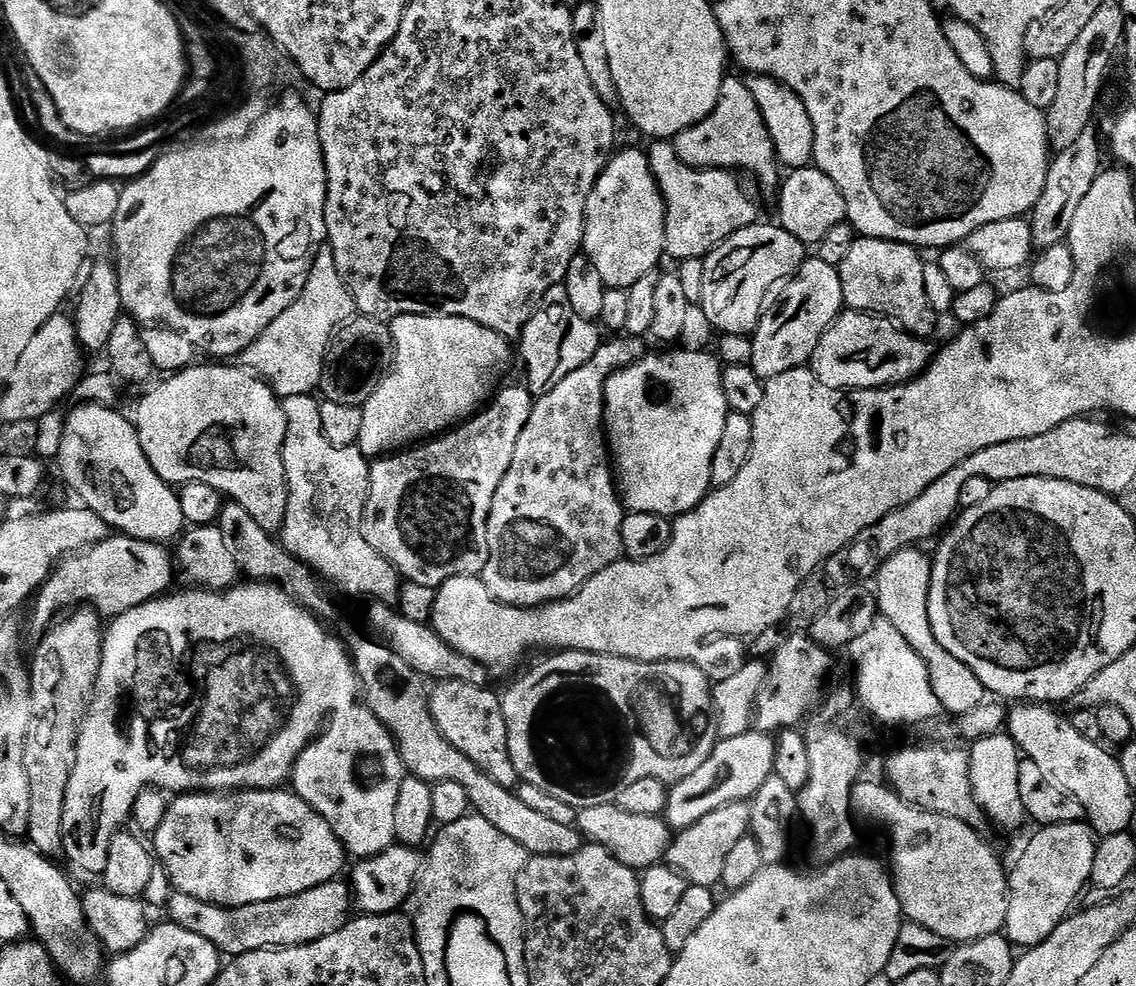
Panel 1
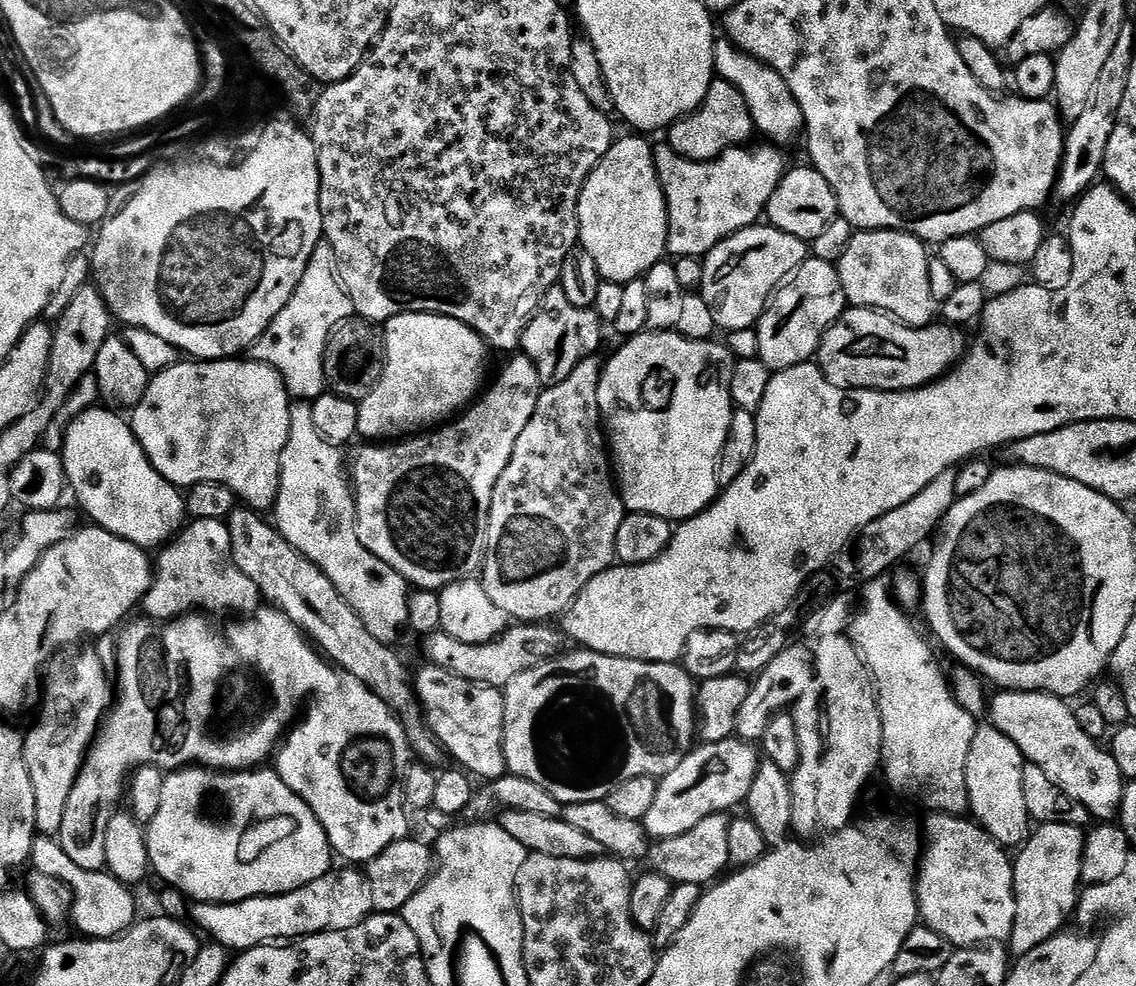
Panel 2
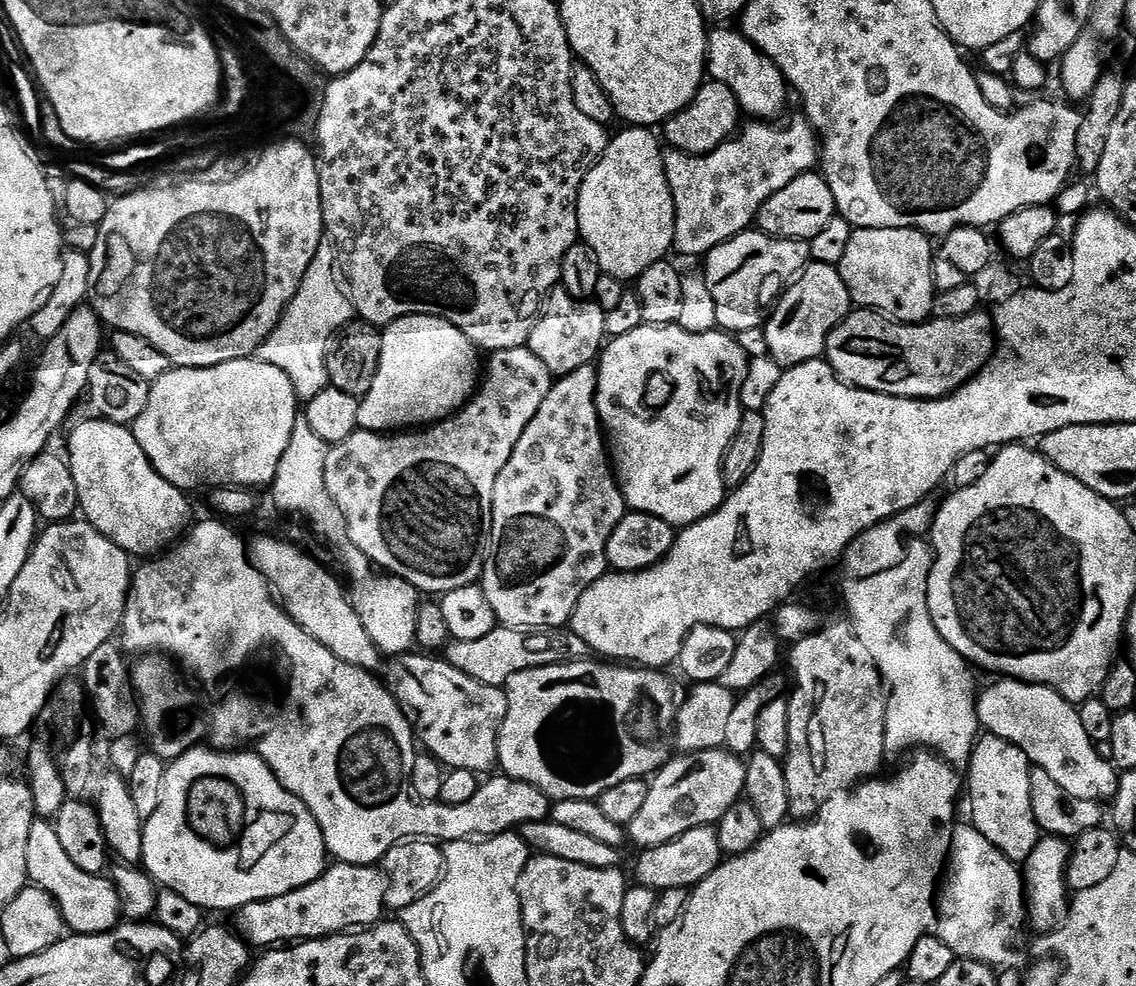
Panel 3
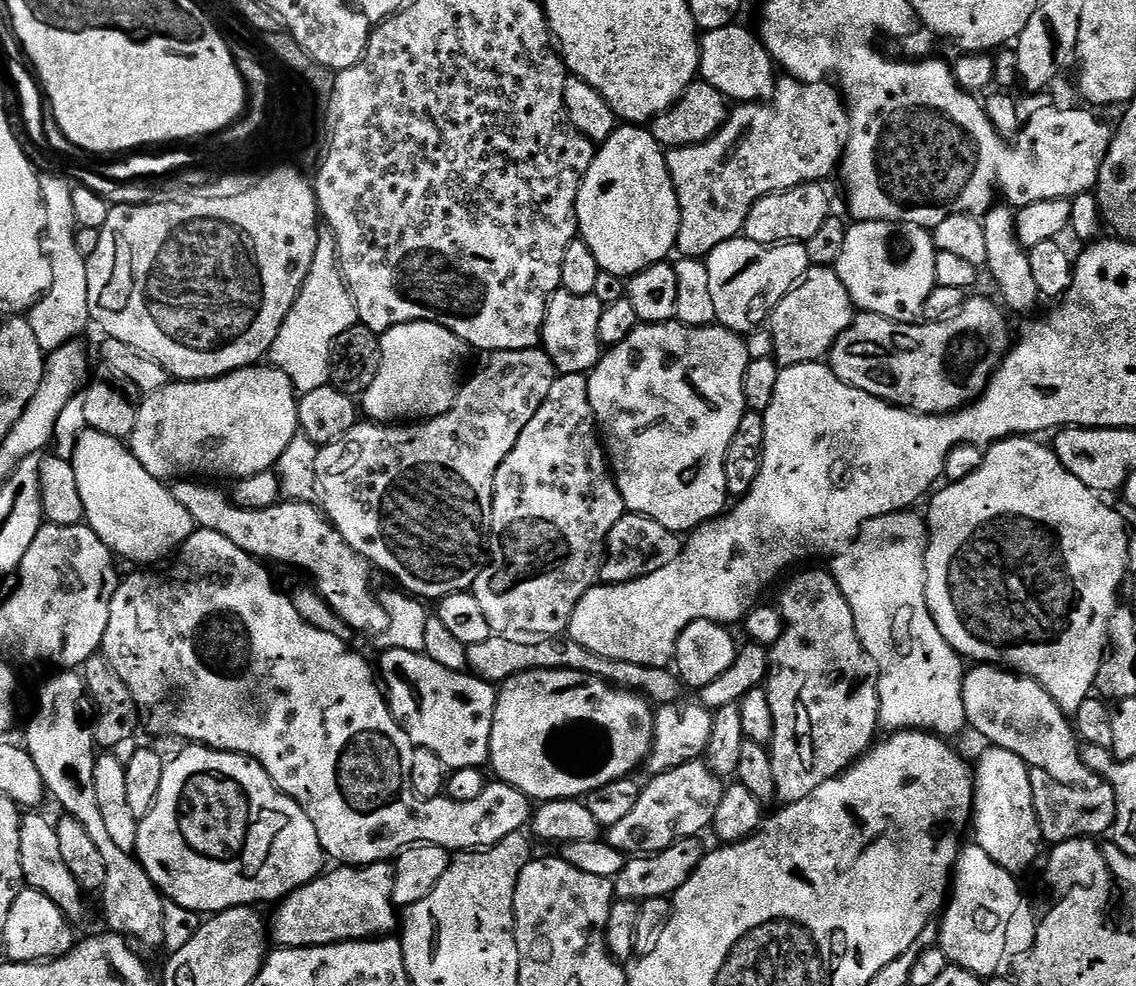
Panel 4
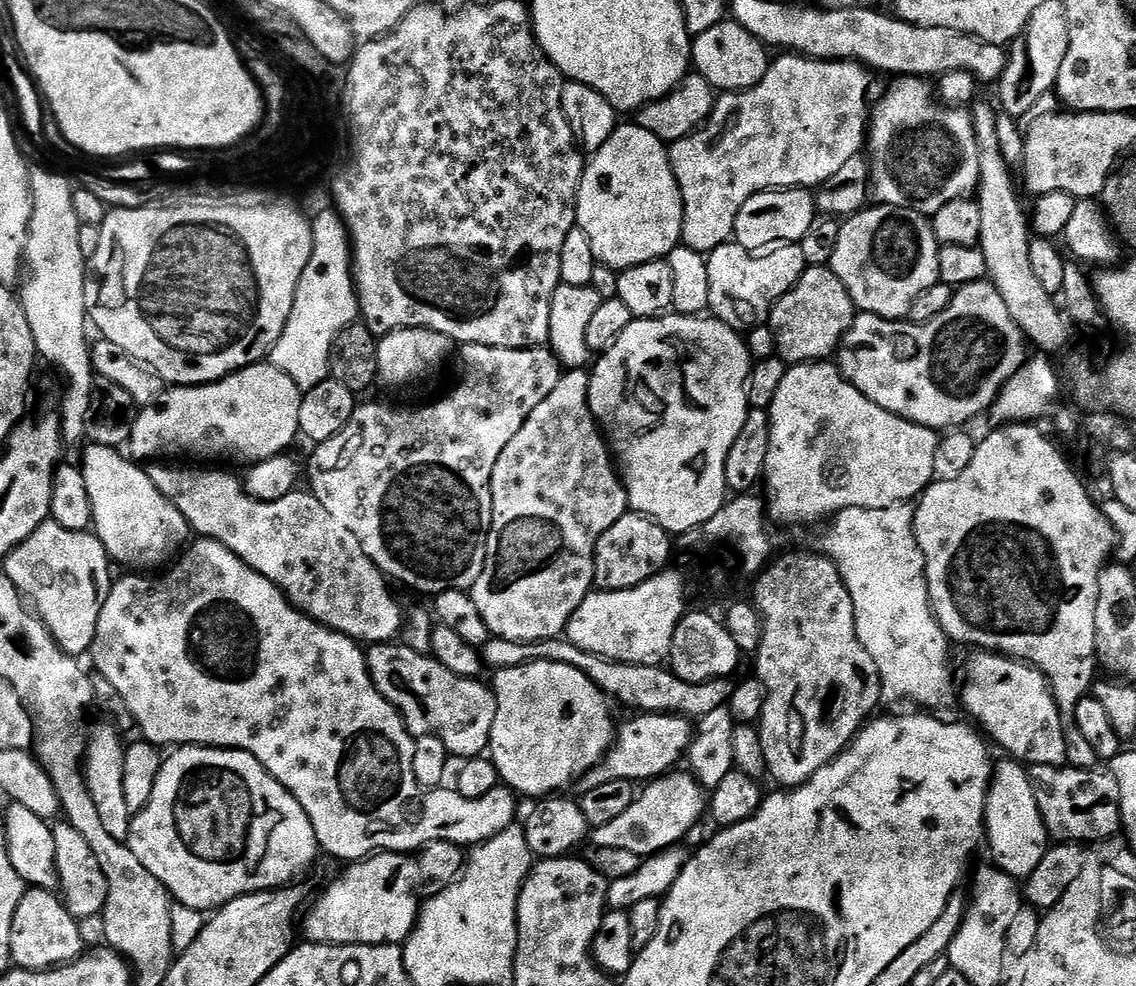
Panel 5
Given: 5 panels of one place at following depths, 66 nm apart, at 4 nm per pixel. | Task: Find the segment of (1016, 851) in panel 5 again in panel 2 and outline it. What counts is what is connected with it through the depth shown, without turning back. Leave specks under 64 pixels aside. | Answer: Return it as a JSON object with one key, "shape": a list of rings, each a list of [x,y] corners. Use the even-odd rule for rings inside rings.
{"shape":[[[991,724],[977,727],[967,752],[967,792],[975,821],[1004,848],[1023,845],[1032,830],[1032,819],[1023,797],[1022,774],[1026,761],[1013,741]]]}

